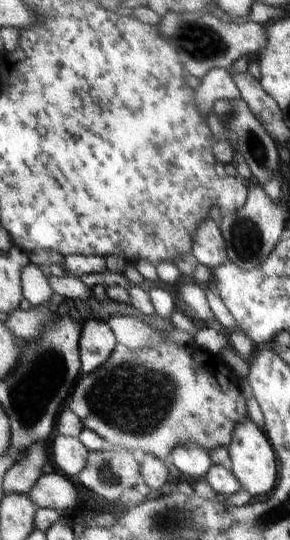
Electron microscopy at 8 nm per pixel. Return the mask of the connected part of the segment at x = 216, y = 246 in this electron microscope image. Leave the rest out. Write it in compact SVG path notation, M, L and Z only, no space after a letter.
M208 218L197 226L192 254L198 263L206 265L211 270L228 261L226 241L218 224L212 219Z

